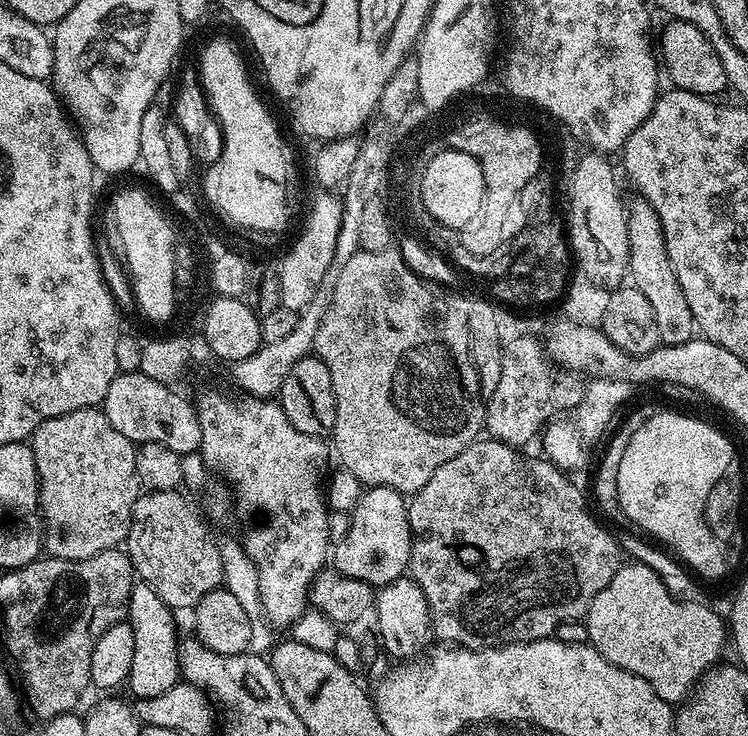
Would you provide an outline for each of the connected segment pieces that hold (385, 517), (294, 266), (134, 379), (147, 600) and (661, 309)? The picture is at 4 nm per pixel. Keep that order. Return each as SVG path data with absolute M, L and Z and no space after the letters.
M368 488L351 511L352 521L346 538L331 549L330 560L331 563L336 563L333 564L335 571L342 576L366 580L373 586L383 586L401 579L408 572L408 559L412 553L412 531L408 521L408 506L409 501L405 493L393 488Z
M320 194L308 212L308 221L305 222L300 236L292 250L288 253L282 266L279 267L280 285L282 286L281 305L286 309L297 312L309 304L310 299L317 293L317 288L328 270L336 250L336 240L342 222L343 206L341 197L336 194Z
M140 371L120 372L114 382L110 382L110 390L106 390L102 410L110 426L114 426L118 434L126 434L126 438L137 446L158 442L181 454L199 453L202 442L200 416L193 401L179 396L174 389L167 383L148 378Z
M136 582L132 585L132 593L128 599L128 614L126 623L134 630L134 663L130 666L130 674L128 675L127 691L133 692L136 700L142 698L158 698L158 694L166 694L166 690L170 690L182 680L182 665L180 662L180 646L181 637L176 637L176 620L173 609L166 606L166 602L162 602L162 598L158 598L158 594L154 594L154 590L143 582Z
M636 198L633 204L631 201L628 212L628 276L631 287L637 288L650 301L661 345L678 346L697 335L696 319L690 314L682 286L678 286L678 274L674 274L670 254L666 254L660 219L642 198Z

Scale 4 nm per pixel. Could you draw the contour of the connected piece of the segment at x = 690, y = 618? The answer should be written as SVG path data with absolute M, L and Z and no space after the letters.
M628 562L625 563L614 574L614 578L610 578L610 582L606 586L606 590L602 590L594 598L594 602L590 602L588 607L588 615L586 617L586 623L588 625L588 643L591 644L594 651L598 654L602 654L602 658L606 658L606 662L610 662L614 666L618 666L622 670L626 670L630 674L634 674L638 678L642 678L646 682L650 682L650 686L654 690L654 694L658 694L658 698L665 700L667 704L673 706L680 706L685 703L691 697L695 687L700 683L700 679L703 678L704 673L710 668L716 667L721 663L722 657L720 656L724 652L724 644L729 643L730 632L726 627L725 617L717 614L715 607L709 606L708 608L704 604L686 604L683 599L677 598L668 592L667 586L663 584L658 578L658 574L649 566L642 565L640 563Z

